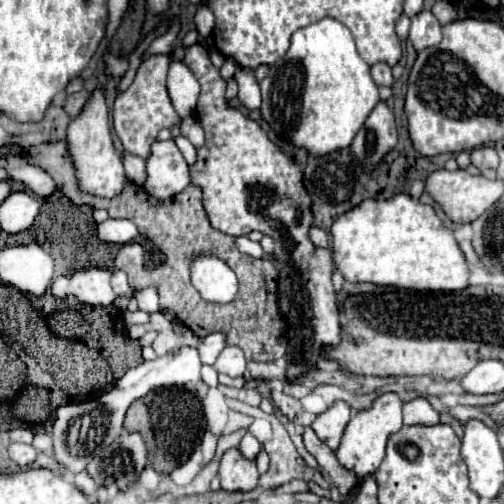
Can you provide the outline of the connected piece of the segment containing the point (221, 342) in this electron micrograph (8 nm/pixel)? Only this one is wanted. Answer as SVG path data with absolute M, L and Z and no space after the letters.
M211 333L207 337L203 337L199 341L199 355L201 355L201 361L205 365L213 365L215 359L219 357L219 353L225 349L225 337L223 333Z

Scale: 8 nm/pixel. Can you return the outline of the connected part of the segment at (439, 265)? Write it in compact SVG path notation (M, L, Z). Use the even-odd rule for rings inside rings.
M397 193L391 199L375 201L365 199L359 207L343 213L331 227L333 237L333 255L339 271L345 279L357 283L375 283L375 285L393 285L417 291L461 291L469 287L471 269L465 261L465 255L459 243L453 237L453 231L447 229L431 205L425 205L413 199L409 193Z

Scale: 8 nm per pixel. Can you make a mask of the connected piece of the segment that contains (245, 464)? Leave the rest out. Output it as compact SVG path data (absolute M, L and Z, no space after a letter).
M239 449L225 451L219 467L221 487L225 491L251 491L257 487L259 471L255 459L243 459Z

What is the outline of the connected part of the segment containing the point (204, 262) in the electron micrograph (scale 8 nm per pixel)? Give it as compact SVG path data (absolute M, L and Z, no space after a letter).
M211 255L193 259L191 281L201 297L211 303L229 303L237 293L235 273L227 267L225 261Z

